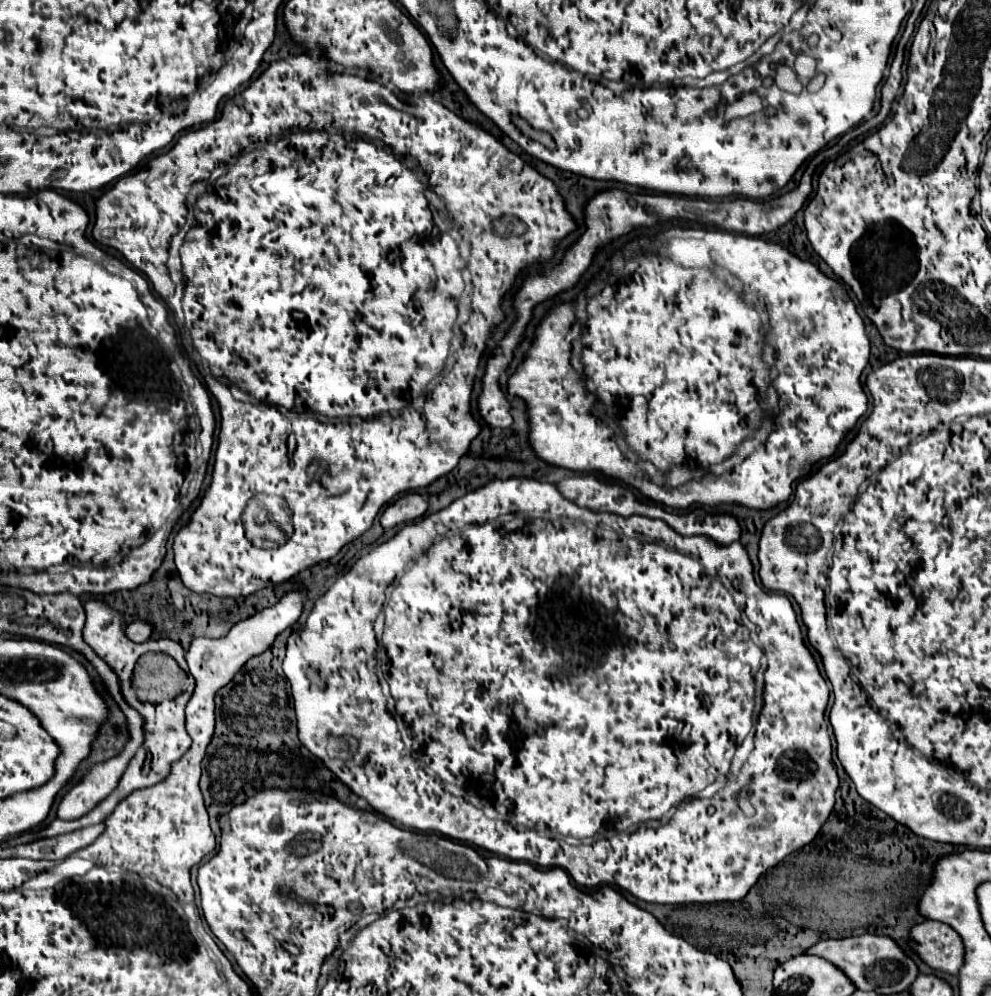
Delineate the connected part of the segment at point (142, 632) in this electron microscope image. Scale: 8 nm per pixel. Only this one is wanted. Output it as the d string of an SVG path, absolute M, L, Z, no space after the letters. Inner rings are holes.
M143 620L131 622L131 624L127 624L127 628L125 628L125 636L127 636L129 640L133 640L133 642L145 642L145 640L149 640L149 636L151 636L151 626L149 626L147 622L143 622Z

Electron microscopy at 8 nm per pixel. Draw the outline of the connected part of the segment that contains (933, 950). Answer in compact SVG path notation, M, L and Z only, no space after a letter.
M923 920L911 928L909 940L913 940L913 952L931 970L955 976L963 966L965 950L961 938L951 926L943 922Z

